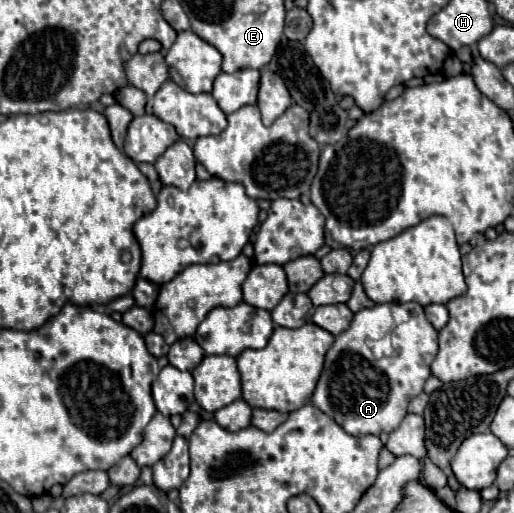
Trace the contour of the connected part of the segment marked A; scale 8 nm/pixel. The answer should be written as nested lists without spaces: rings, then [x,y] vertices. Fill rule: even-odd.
[[[393,302],[364,308],[354,314],[350,328],[338,334],[326,352],[324,370],[312,394],[312,404],[326,416],[332,416],[332,420],[352,436],[390,434],[408,414],[408,402],[422,392],[436,352],[438,332],[426,320],[420,304]],[[384,336],[390,336],[394,354],[376,358],[368,342],[376,342]]]

